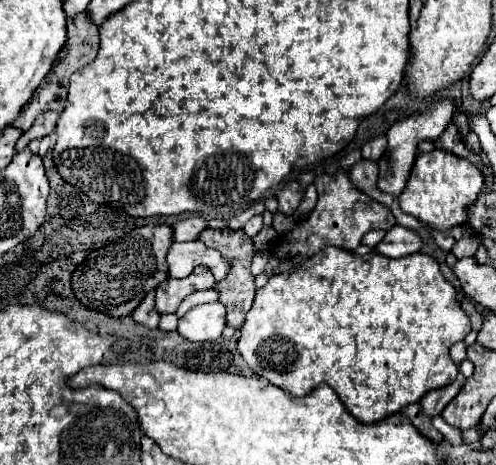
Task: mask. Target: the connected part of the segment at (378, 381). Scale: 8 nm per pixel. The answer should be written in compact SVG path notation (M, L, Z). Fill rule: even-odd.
M325 246L323 250L313 254L303 266L293 270L289 276L287 276L287 272L277 274L263 288L257 290L253 306L247 312L247 320L245 320L243 328L241 328L241 338L237 342L237 348L239 348L241 356L243 356L243 360L249 364L249 368L257 376L267 378L271 384L283 388L285 392L289 392L293 396L305 396L313 388L317 388L321 382L327 382L337 392L337 396L341 398L341 402L353 414L355 420L359 420L361 424L375 424L375 422L399 412L407 404L419 402L425 392L435 390L435 388L443 388L445 384L451 384L453 376L457 376L457 366L453 364L453 360L449 356L449 348L455 342L465 340L465 336L469 332L471 332L469 316L465 314L461 304L457 302L455 286L441 274L439 264L437 264L435 258L431 258L427 254L421 254L421 252L401 256L401 258L375 256L373 252L369 252L365 256L355 256L355 254L351 254L347 250L341 250L337 246Z

